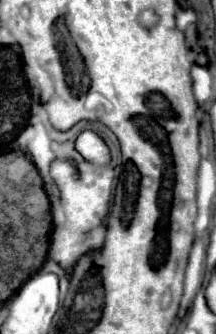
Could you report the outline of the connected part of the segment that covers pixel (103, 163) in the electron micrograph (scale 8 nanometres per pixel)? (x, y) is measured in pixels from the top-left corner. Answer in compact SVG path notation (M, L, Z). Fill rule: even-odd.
M99 139L91 145L87 141L83 145L75 145L77 151L85 157L85 163L79 163L79 167L71 167L67 161L53 161L51 165L51 177L57 183L61 191L61 203L67 215L67 221L63 227L55 229L53 233L53 257L65 267L65 273L71 275L73 265L85 255L89 249L99 249L105 239L105 227L103 217L107 215L107 205L111 199L111 189L113 189L113 167L109 165L109 149L107 145ZM79 169L79 175L77 175Z

